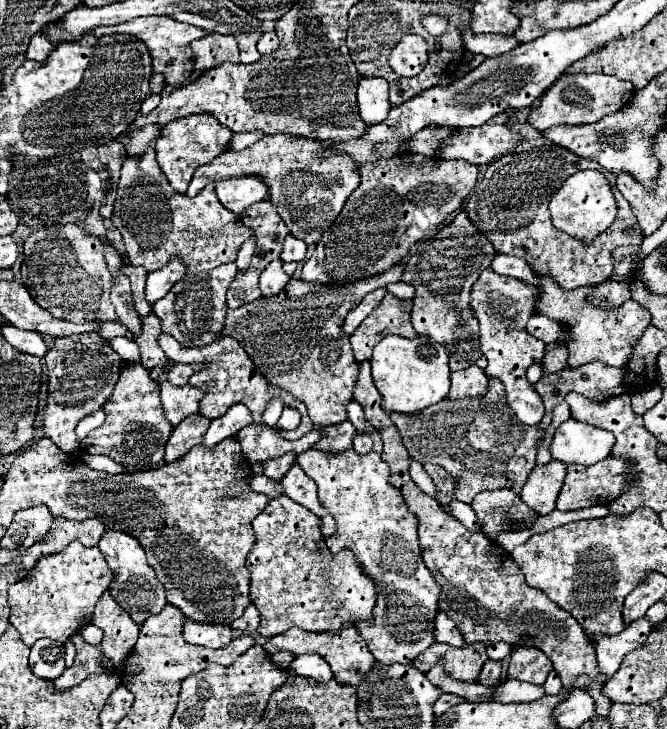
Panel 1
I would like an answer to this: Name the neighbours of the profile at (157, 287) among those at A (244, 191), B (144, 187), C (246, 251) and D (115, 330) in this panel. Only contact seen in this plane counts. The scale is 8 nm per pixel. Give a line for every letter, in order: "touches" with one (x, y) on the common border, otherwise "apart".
A: apart
B: touches (169, 261)
C: apart
D: apart

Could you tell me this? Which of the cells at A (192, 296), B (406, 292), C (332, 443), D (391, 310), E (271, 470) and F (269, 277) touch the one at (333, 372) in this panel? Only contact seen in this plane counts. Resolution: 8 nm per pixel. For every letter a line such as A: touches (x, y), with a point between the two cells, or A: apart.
A: touches (224, 321)
B: touches (392, 282)
C: touches (328, 425)
D: touches (352, 351)
E: touches (281, 455)
F: touches (280, 291)

